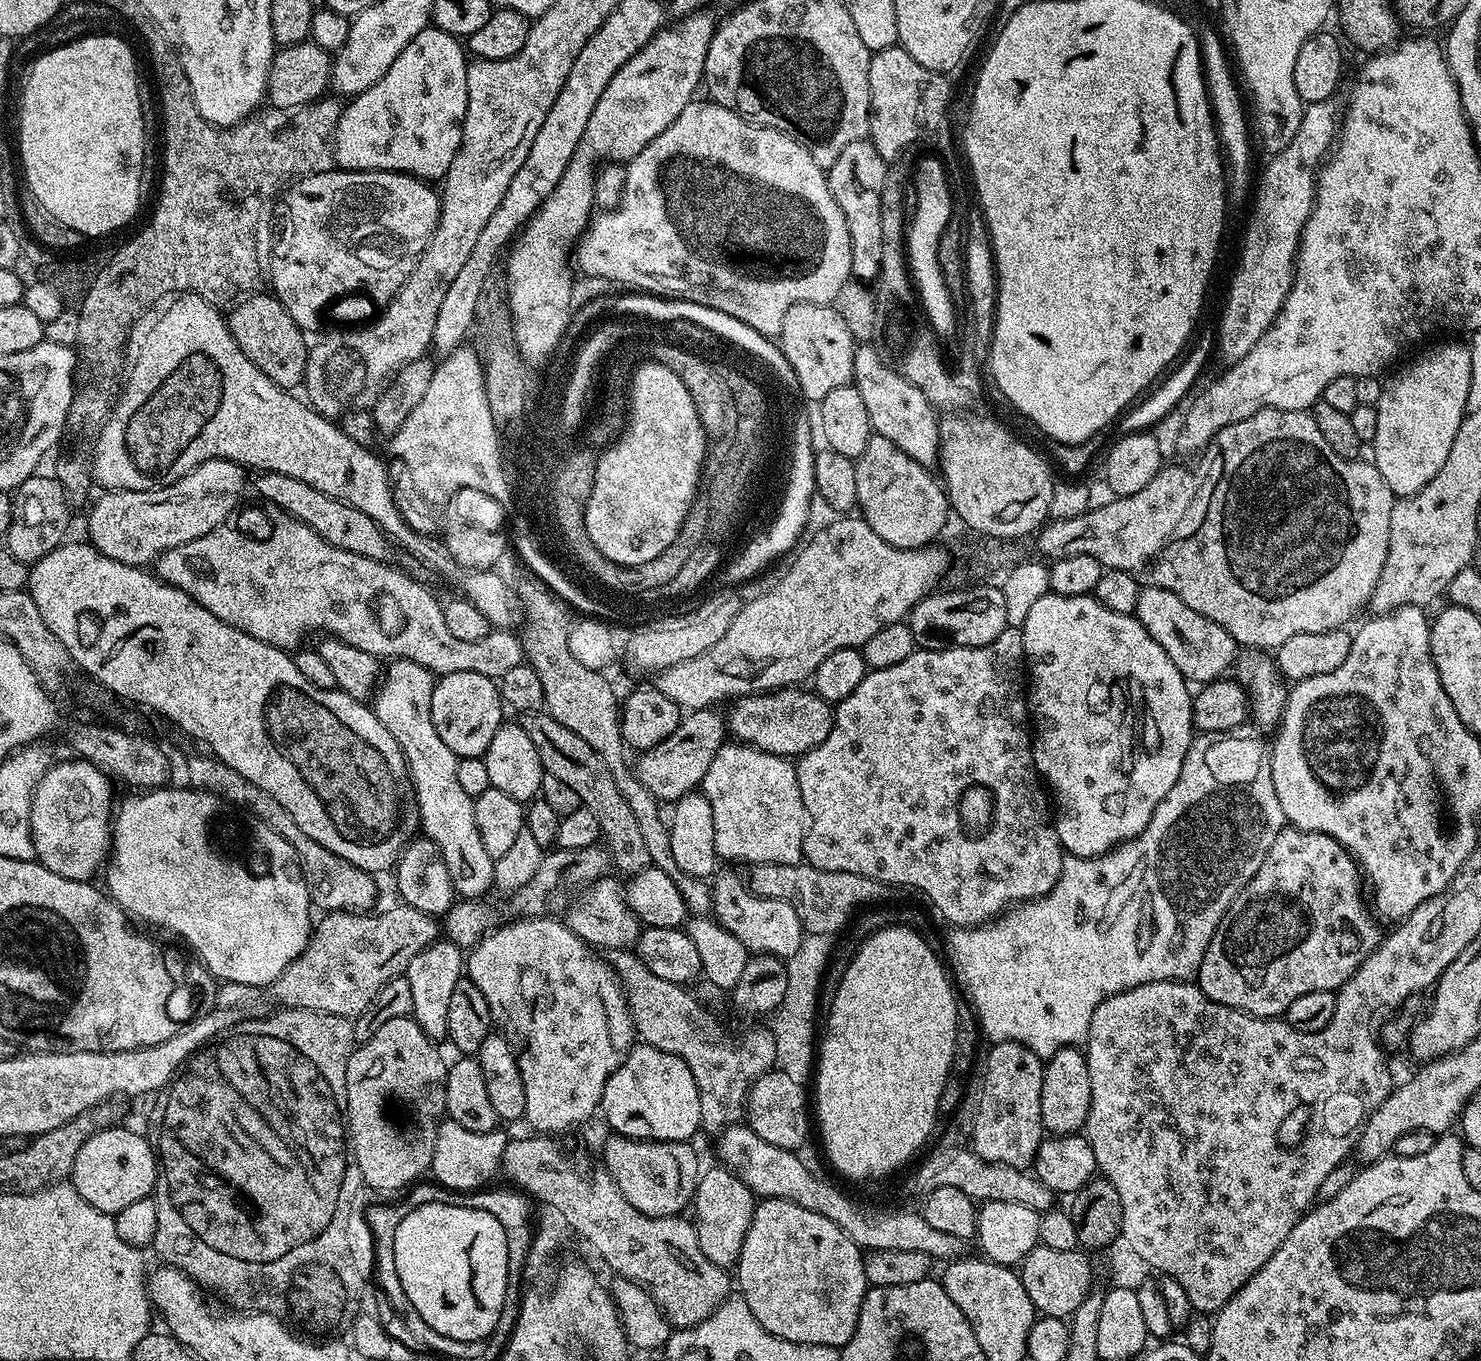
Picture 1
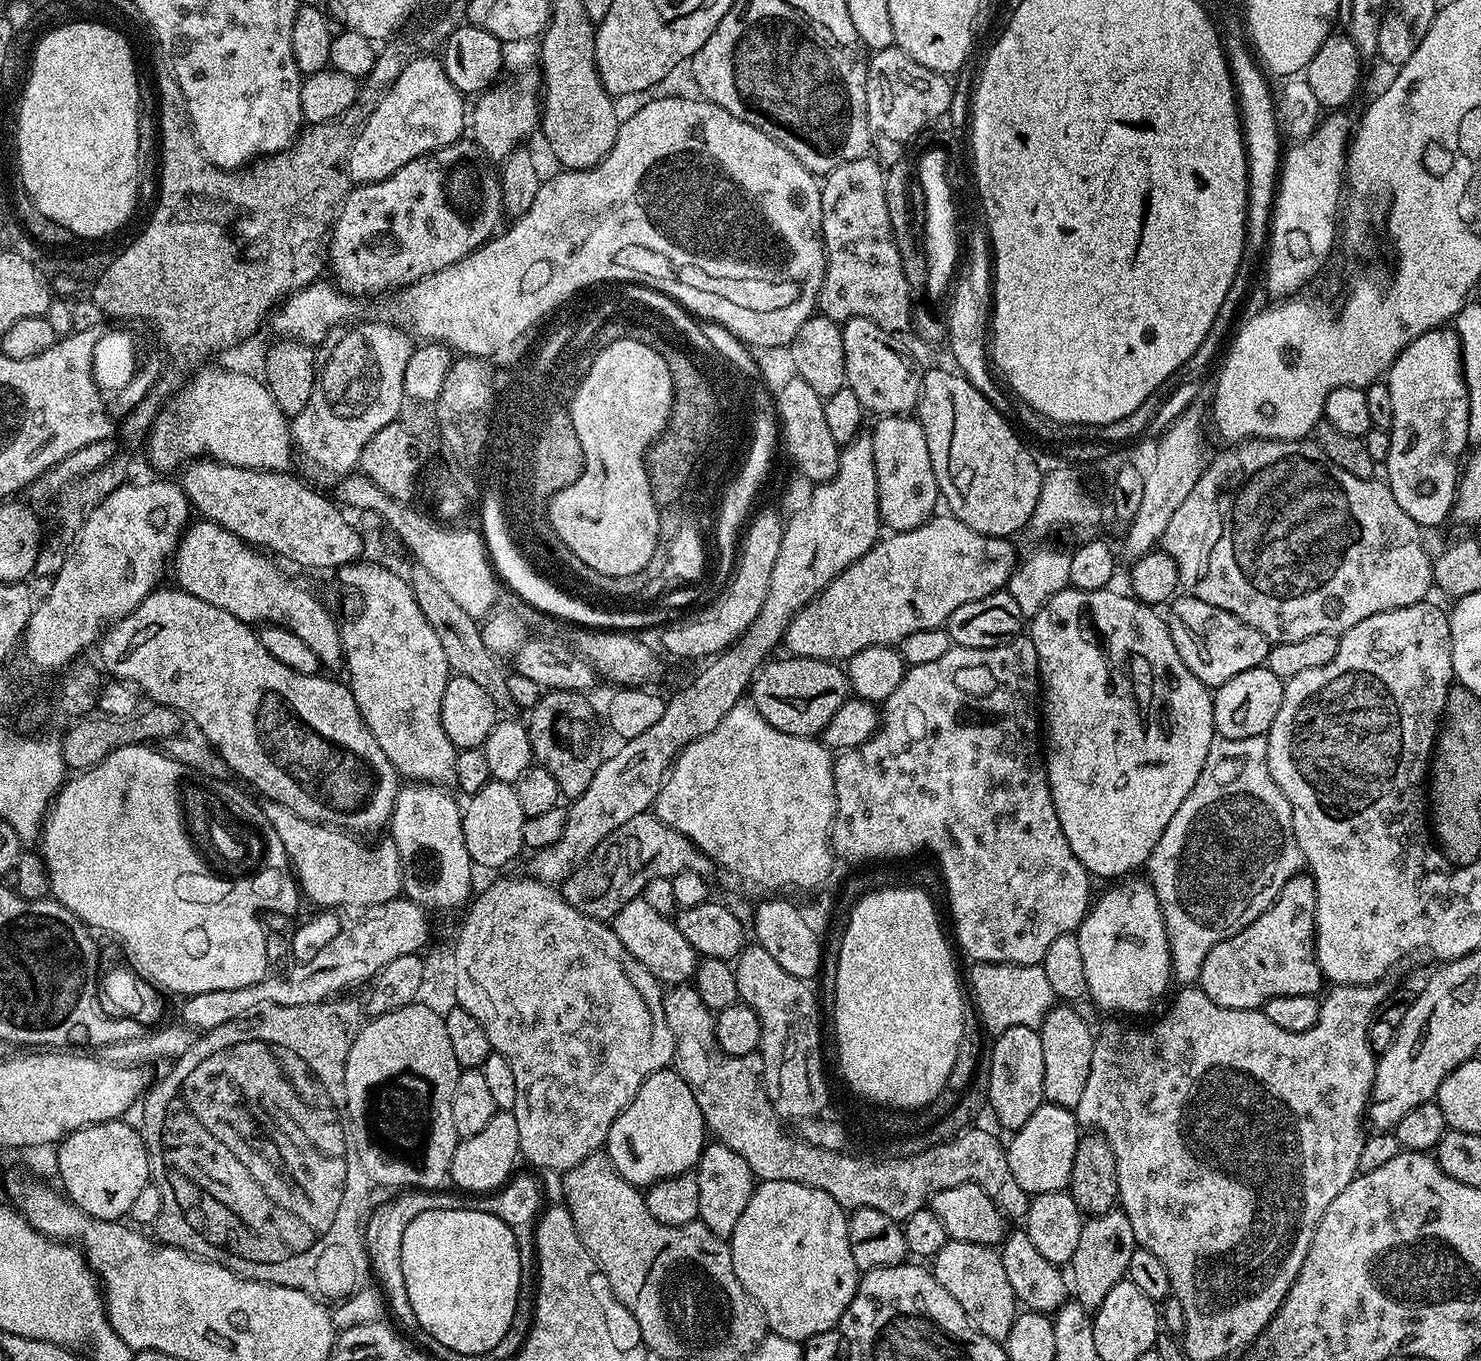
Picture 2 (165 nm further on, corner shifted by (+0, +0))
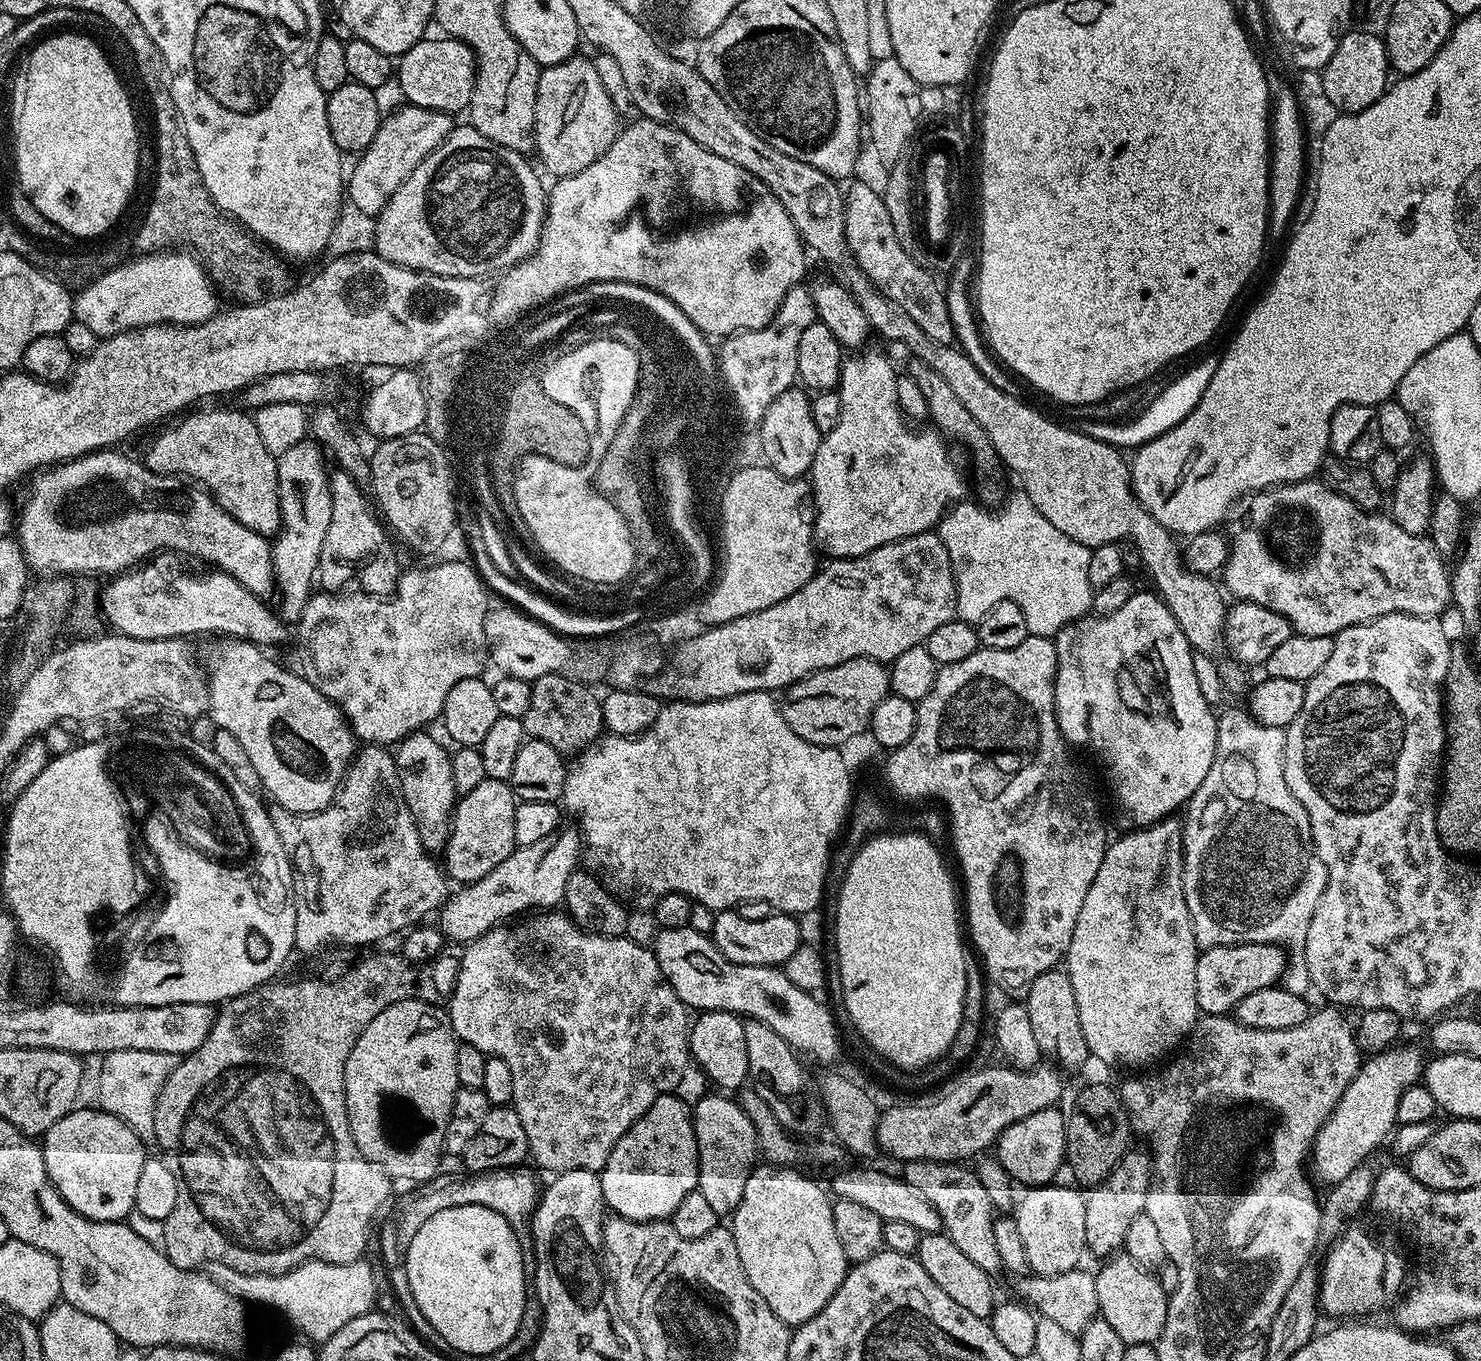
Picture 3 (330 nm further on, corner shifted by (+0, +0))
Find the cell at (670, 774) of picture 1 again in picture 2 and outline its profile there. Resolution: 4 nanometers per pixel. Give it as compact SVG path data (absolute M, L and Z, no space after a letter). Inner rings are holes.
M788 656L784 660L769 659L752 677L750 703L778 730L795 736L816 738L838 714L842 702L850 698L847 671L831 660L815 660L809 656Z

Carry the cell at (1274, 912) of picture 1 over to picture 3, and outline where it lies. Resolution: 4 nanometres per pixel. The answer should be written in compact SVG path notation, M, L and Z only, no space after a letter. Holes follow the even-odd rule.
M1220 944L1216 948L1205 948L1196 957L1194 970L1194 986L1200 1012L1210 1016L1223 1016L1231 1013L1246 998L1246 994L1254 994L1254 990L1270 988L1281 983L1288 967L1289 957L1279 944Z

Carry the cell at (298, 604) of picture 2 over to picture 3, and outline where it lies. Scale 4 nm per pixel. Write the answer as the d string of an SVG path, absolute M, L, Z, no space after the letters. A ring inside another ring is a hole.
M120 450L89 452L77 460L53 464L31 477L28 497L18 508L14 536L20 541L20 548L33 573L40 572L36 574L44 578L84 576L87 572L119 574L137 567L161 550L167 550L172 554L181 552L184 556L205 560L215 571L230 574L230 578L246 586L250 594L261 598L273 595L272 544L269 537L249 530L242 526L242 522L226 514L226 510L222 510L222 506L218 506L214 497L199 483L189 482L179 475L159 476L137 457L135 460L116 451Z

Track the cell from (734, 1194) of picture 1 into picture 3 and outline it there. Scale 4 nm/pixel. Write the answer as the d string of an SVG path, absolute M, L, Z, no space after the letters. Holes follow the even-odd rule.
M716 1095L720 1096L704 1096L697 1104L691 1105L692 1125L700 1163L698 1190L721 1218L728 1218L742 1202L746 1178L750 1178L758 1164L758 1149L754 1124L744 1113L743 1107L728 1097L731 1095Z

